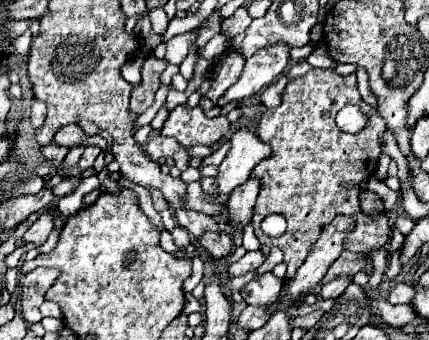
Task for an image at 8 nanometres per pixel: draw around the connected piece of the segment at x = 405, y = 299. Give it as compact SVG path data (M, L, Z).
M397 284L387 294L391 304L409 304L409 298L413 298L413 288L409 284Z

